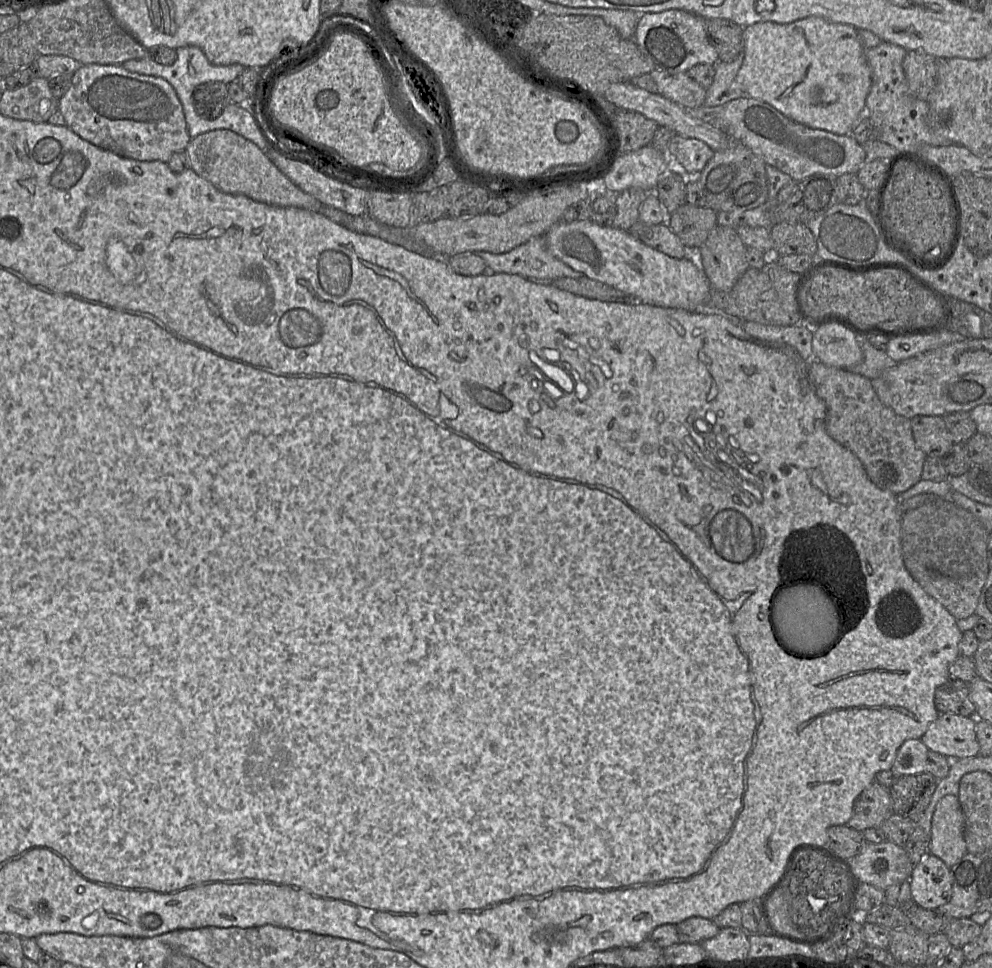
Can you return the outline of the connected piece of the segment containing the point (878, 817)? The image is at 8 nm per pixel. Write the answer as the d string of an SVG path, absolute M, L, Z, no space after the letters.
M874 781L856 800L852 816L847 825L862 833L862 831L865 831L868 828L880 827L893 813L890 788Z

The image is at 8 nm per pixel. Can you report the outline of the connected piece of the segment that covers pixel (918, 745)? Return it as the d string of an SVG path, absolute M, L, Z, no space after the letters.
M921 739L903 742L897 751L892 770L902 776L925 772L929 749Z

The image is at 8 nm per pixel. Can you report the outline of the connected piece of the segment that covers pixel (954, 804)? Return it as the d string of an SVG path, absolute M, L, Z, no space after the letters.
M948 794L942 797L932 817L929 852L949 868L968 852L964 826L965 817L958 796Z

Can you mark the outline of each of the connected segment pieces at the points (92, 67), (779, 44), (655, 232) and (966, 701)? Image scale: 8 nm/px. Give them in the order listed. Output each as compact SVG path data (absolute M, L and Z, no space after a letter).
M85 64L82 65L72 76L71 86L68 91L58 100L58 109L65 119L65 126L78 134L84 140L106 150L131 159L141 161L158 160L168 162L175 152L184 151L191 138L188 133L187 123L184 115L183 105L172 87L172 85L163 78L143 75L126 70L123 65L116 64Z
M810 16L786 24L772 21L752 24L744 28L744 39L745 56L737 82L745 96L762 100L791 120L810 128L850 135L855 121L866 112L866 99L872 86L871 68L857 28Z
M638 221L629 232L647 246L673 258L689 259L701 267L700 249L686 247L667 224L646 224Z
M949 679L935 691L935 706L940 714L953 713L976 718L976 707L970 698L970 683Z

